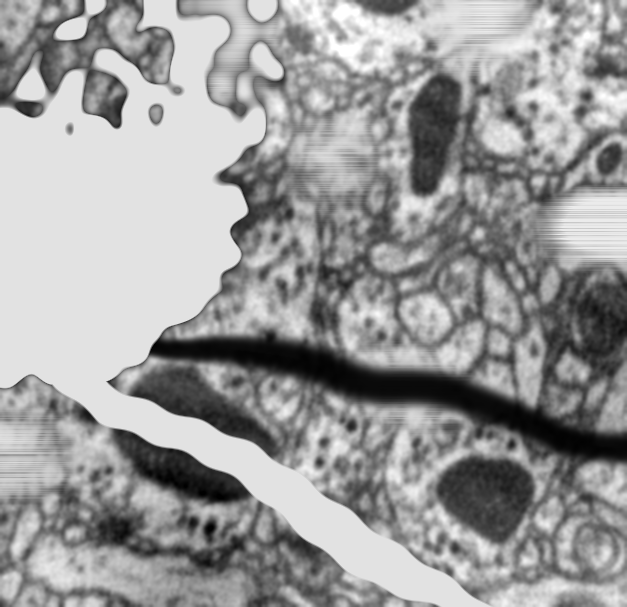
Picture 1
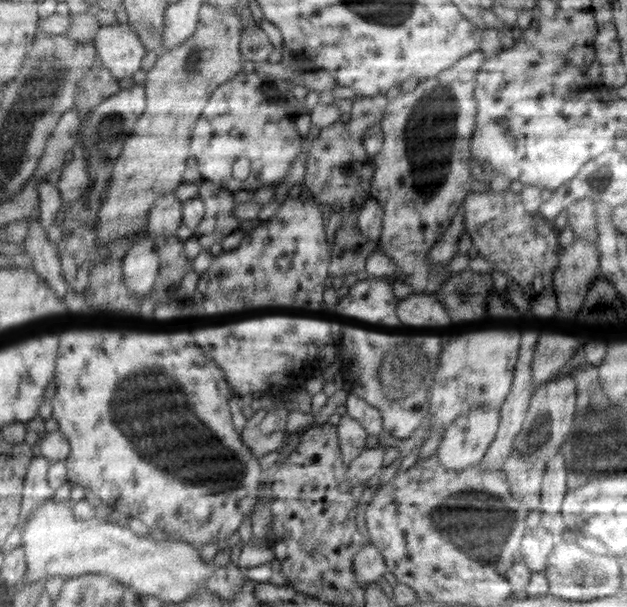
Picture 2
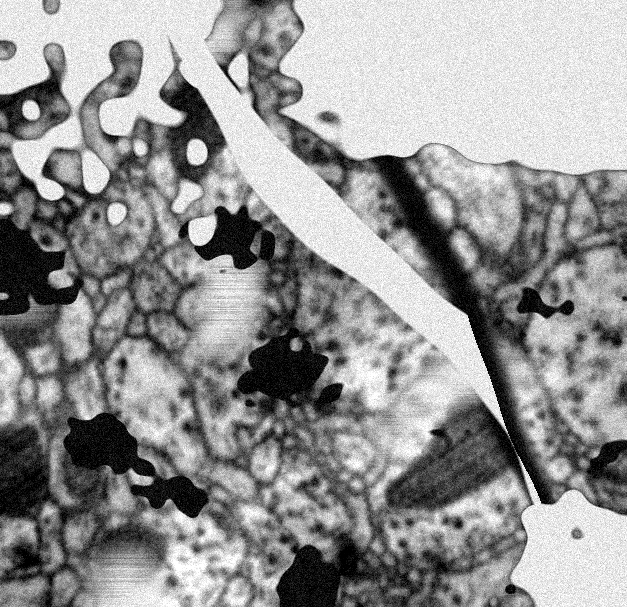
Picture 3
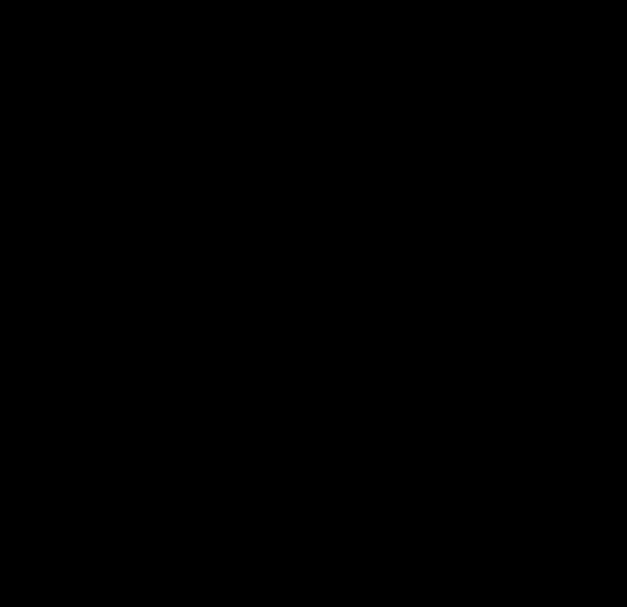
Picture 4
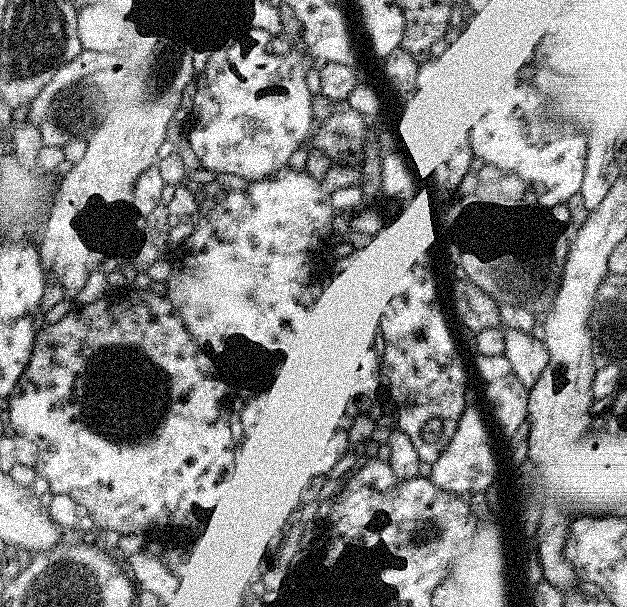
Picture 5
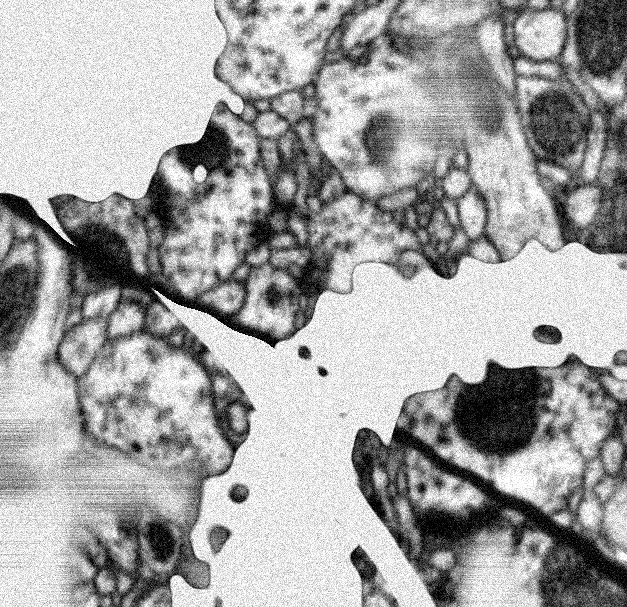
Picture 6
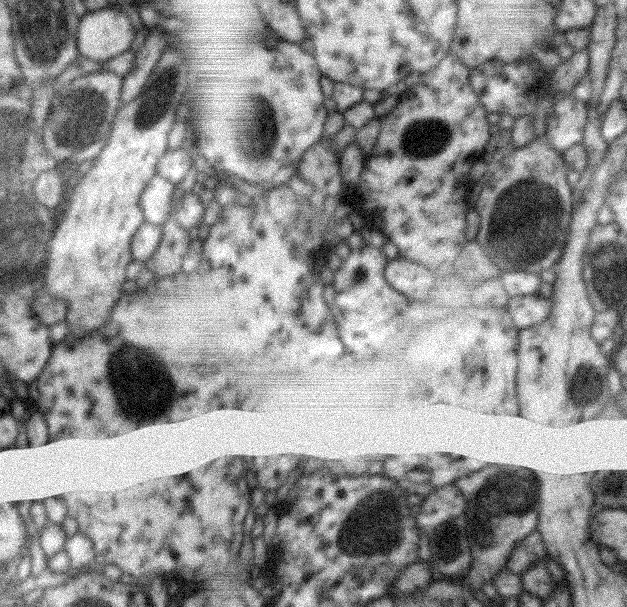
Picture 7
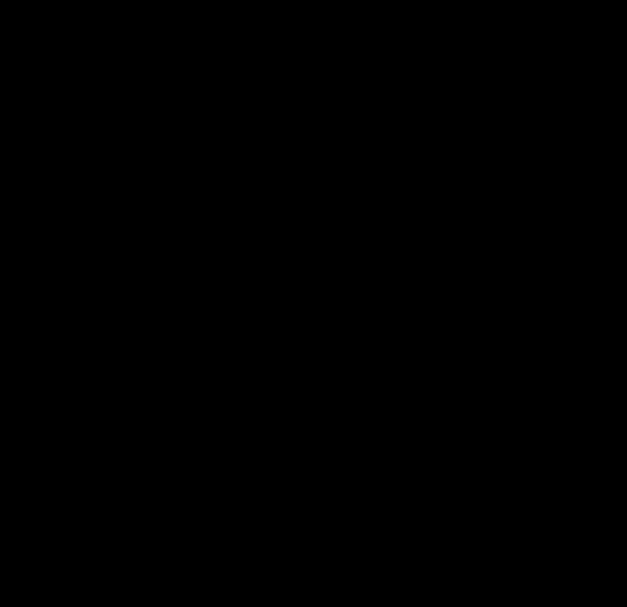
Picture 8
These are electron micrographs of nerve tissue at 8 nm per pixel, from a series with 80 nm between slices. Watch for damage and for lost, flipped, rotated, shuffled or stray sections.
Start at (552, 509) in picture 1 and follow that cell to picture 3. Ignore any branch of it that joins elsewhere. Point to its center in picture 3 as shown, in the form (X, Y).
(65, 585)

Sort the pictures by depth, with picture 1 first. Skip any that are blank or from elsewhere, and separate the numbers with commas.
1, 2, 3, 5, 6, 7

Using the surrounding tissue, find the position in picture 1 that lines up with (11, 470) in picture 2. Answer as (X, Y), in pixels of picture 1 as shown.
(5, 496)

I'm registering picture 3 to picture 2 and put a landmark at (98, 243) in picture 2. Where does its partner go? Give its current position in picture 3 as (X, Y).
(512, 224)

